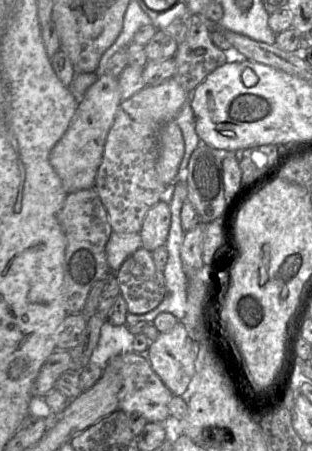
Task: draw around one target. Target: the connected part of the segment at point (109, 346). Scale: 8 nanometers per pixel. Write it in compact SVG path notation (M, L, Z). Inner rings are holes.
M106 320L101 327L99 341L90 362L98 364L103 369L111 358L132 352L134 338L127 324L112 325Z

